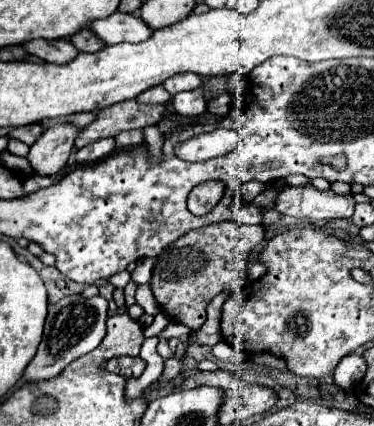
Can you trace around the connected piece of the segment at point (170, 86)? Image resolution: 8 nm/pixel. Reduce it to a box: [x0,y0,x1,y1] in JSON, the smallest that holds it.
[163,73,201,97]

